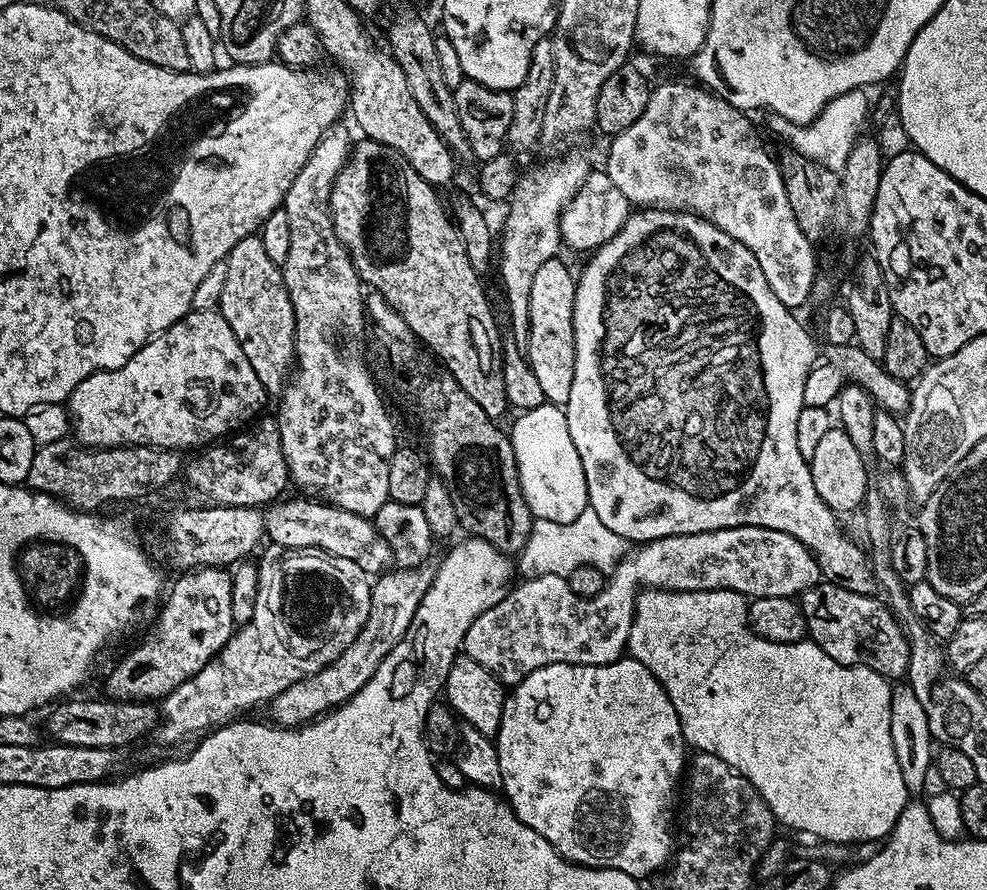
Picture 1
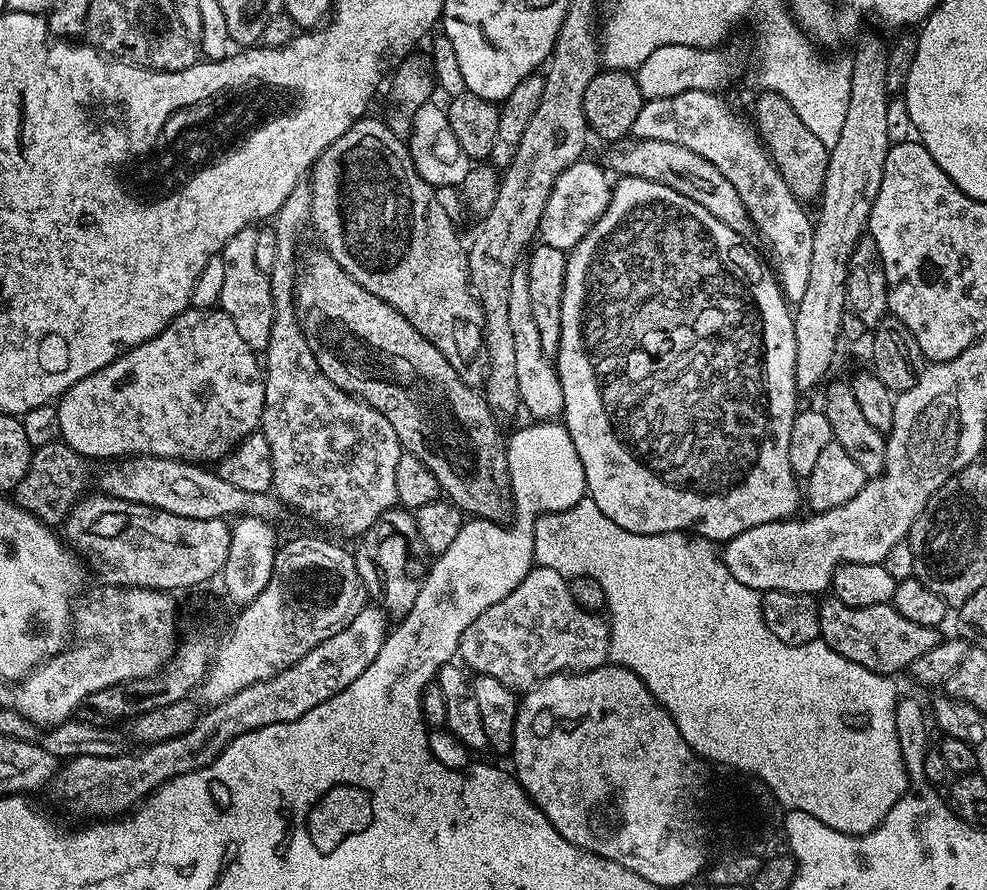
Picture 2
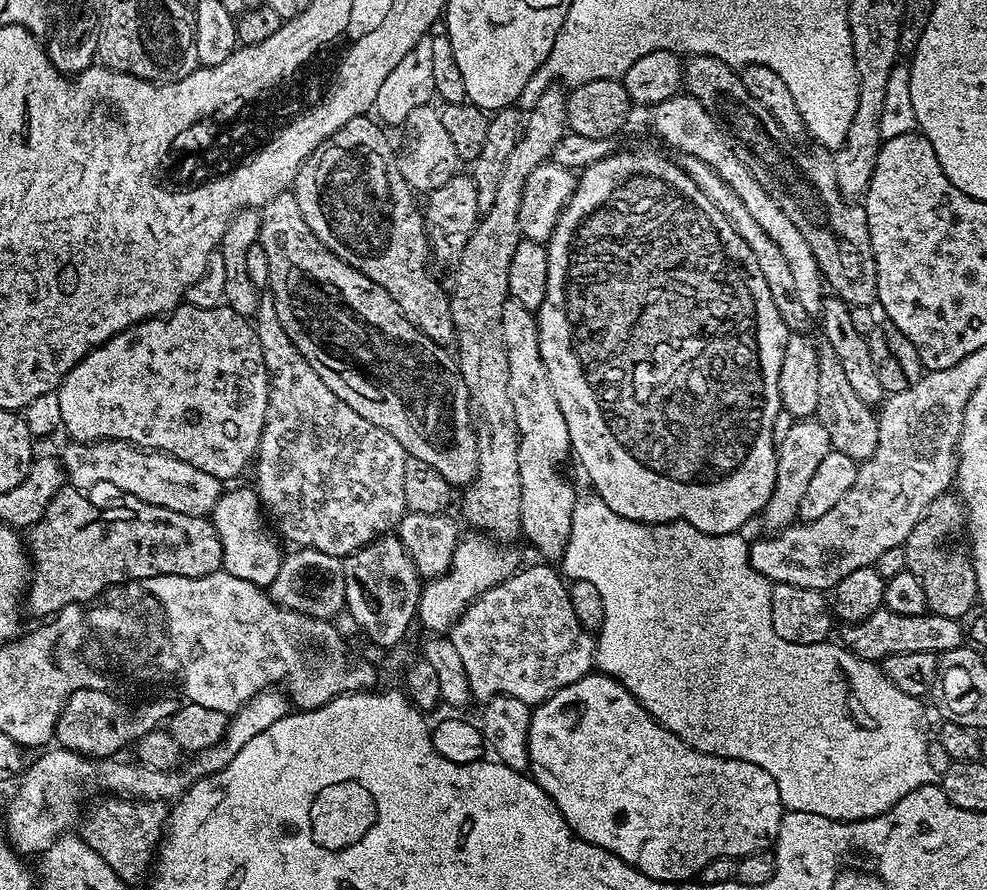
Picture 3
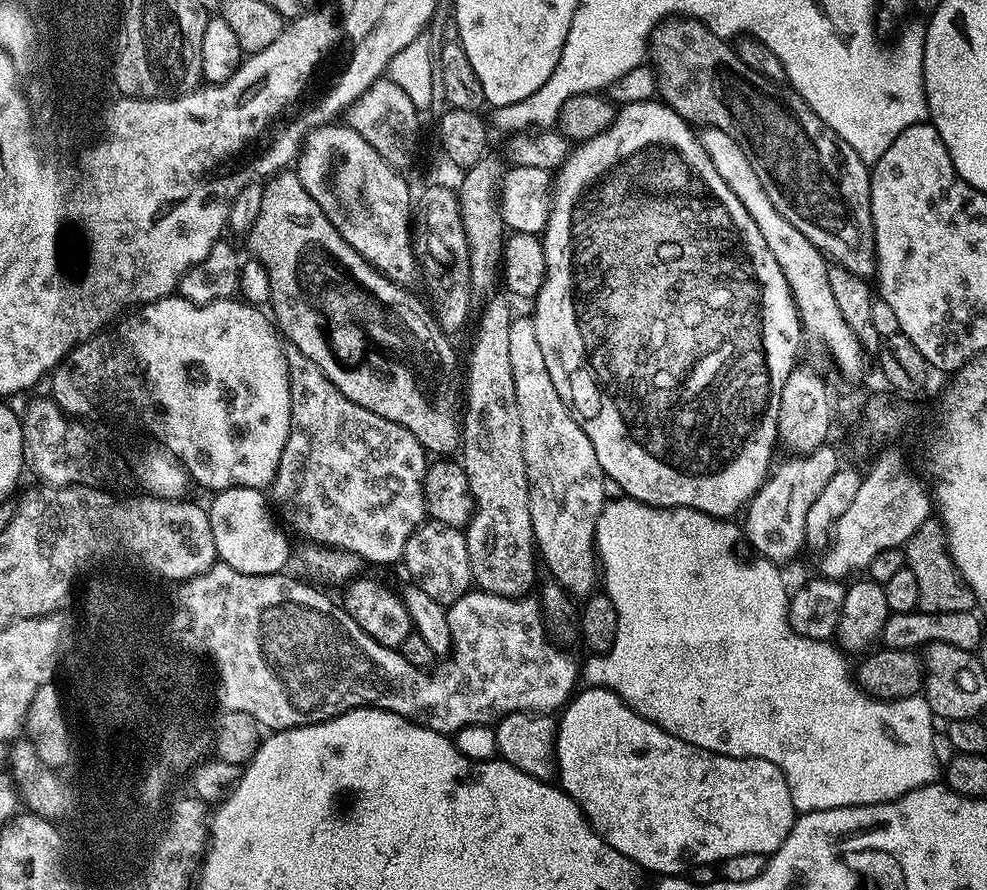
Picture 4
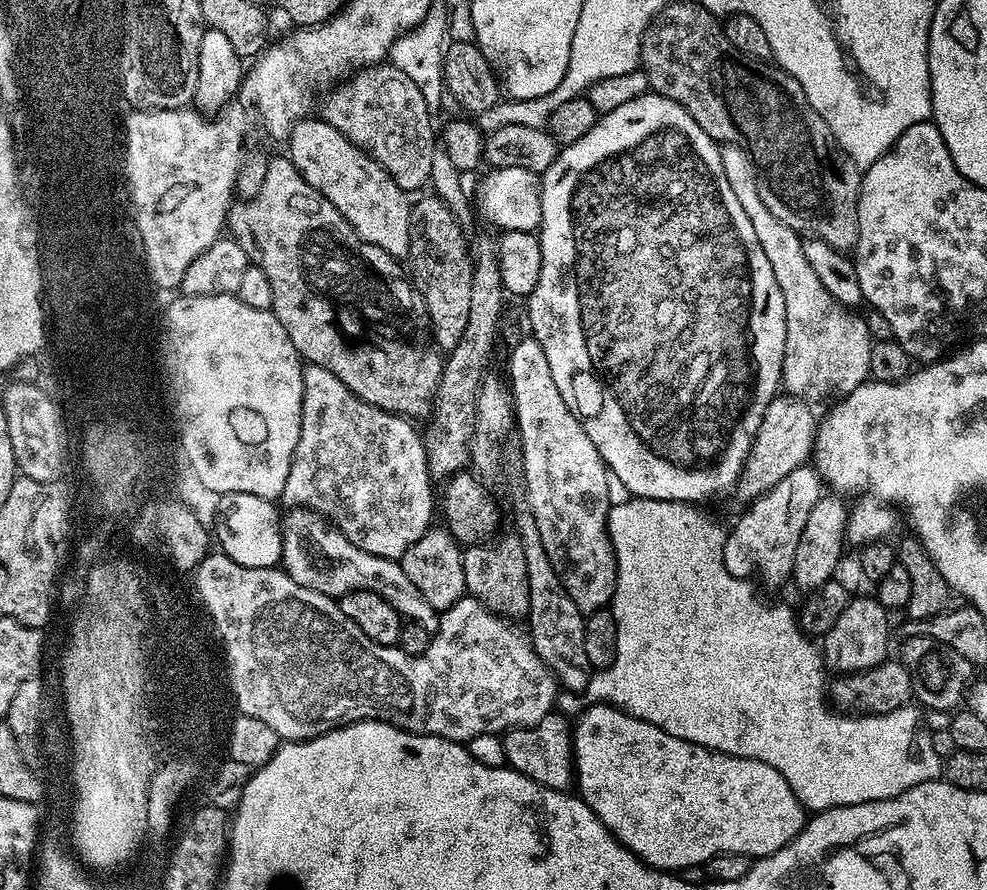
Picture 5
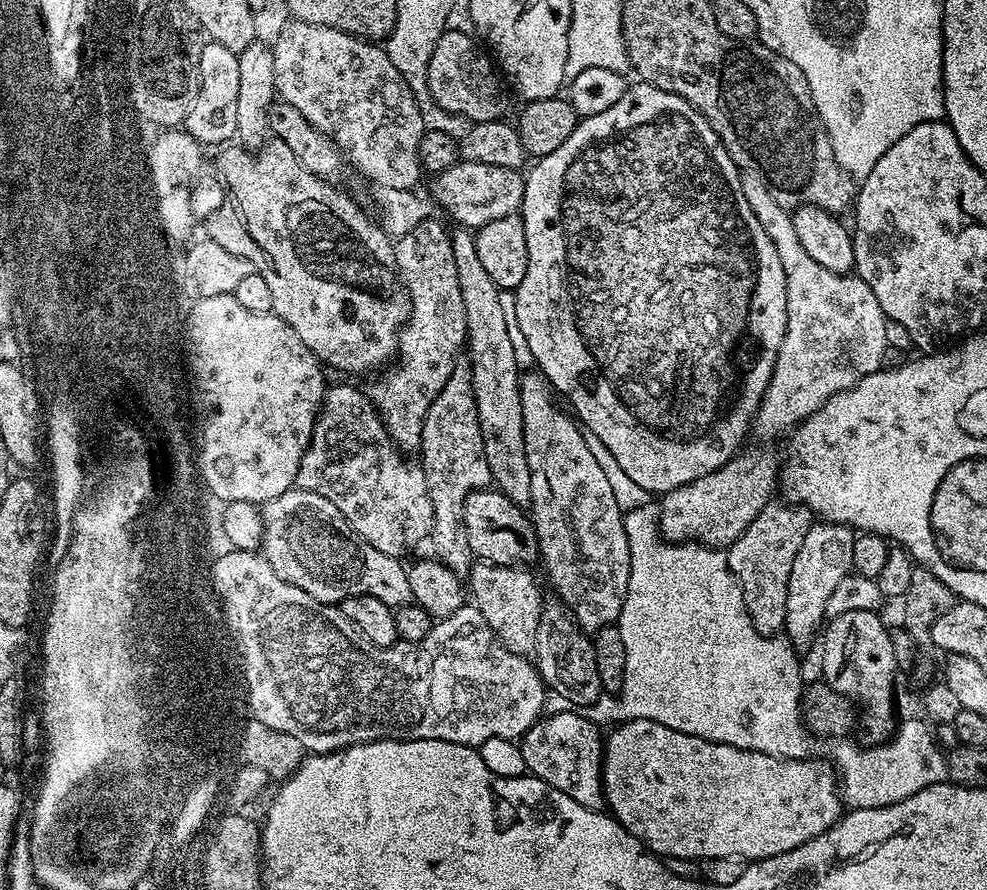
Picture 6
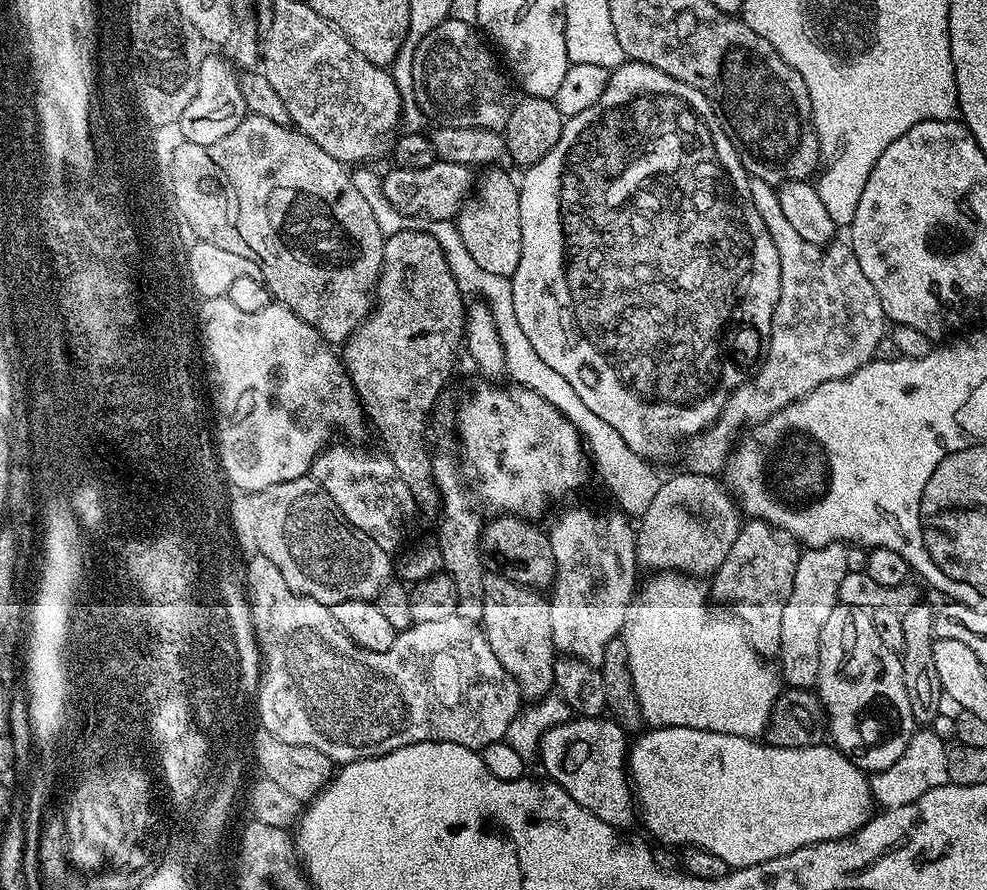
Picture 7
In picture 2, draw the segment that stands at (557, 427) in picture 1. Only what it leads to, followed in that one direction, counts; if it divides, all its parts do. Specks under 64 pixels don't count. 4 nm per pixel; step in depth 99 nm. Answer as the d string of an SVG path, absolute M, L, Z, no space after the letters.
M556 420L530 422L530 425L509 435L505 452L512 490L513 525L536 524L539 516L565 512L585 497L585 468L563 423Z

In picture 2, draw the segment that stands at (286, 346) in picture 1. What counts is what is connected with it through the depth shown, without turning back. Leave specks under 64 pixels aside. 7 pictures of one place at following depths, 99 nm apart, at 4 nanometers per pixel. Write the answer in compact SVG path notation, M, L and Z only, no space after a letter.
M249 226L238 230L230 242L226 242L222 253L224 269L220 272L220 304L219 311L224 312L234 322L234 327L242 337L242 342L250 346L252 351L260 354L267 349L270 334L274 326L274 298L270 290L269 273L258 268L254 254L257 251L258 231Z

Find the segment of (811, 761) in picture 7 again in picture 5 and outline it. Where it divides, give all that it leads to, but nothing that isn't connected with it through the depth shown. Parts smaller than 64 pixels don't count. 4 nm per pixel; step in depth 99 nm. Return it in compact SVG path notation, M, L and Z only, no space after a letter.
M590 704L583 711L572 734L578 795L588 801L616 839L651 868L681 870L695 864L707 865L710 858L727 852L763 858L785 848L804 829L806 809L774 766L686 742L628 715L615 704Z

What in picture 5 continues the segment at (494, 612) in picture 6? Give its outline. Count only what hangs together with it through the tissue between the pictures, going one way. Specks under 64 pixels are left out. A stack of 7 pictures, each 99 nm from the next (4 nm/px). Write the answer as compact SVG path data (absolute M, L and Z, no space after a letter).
M509 534L497 544L481 542L463 549L462 570L465 571L467 595L482 602L491 612L505 618L524 618L530 606L530 582L526 582L526 554L522 554L520 537Z

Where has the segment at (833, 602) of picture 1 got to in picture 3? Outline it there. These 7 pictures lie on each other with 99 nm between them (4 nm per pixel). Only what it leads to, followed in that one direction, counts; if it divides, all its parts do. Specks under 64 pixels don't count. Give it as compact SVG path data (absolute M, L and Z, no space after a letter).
M886 607L880 608L862 622L847 625L843 630L843 647L853 652L860 660L873 662L883 662L890 654L934 654L939 657L941 652L958 650L966 644L966 628L961 621L931 614L894 614Z

